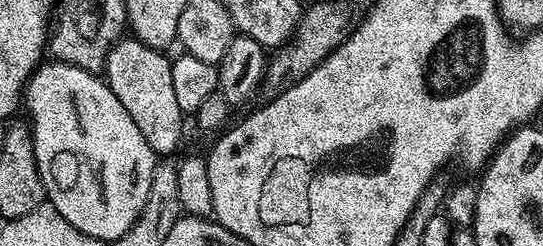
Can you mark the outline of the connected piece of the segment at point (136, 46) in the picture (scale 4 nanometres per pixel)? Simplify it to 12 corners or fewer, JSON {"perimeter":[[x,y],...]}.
{"perimeter":[[122,37],[106,82],[146,145],[168,157],[182,112],[172,59]]}

